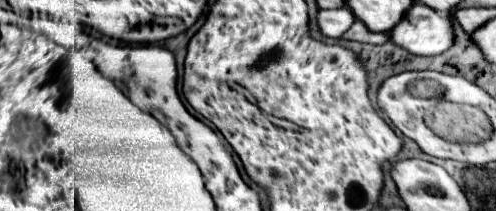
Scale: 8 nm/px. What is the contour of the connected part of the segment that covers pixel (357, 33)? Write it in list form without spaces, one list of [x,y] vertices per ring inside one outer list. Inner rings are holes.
[[[355,21],[349,29],[349,33],[345,33],[341,39],[359,41],[359,43],[387,43],[389,35],[387,33],[369,33],[365,29],[365,25],[361,25],[361,21]]]

